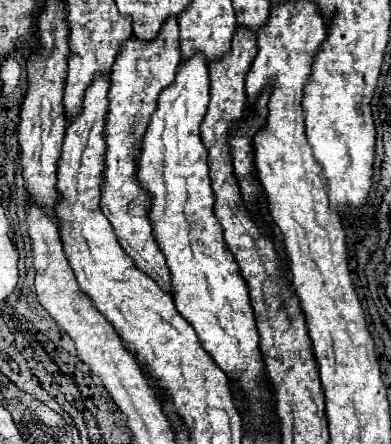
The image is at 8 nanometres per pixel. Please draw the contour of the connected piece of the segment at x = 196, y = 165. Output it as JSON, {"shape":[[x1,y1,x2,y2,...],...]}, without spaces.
{"shape":[[195,53,191,59,181,61,177,69,175,81,165,87,159,93,157,109,151,115,149,127,143,137,141,157,139,157,139,169,137,179,141,187,151,197,151,209,149,219,153,225,153,233,157,239,159,249,163,249,163,255,167,257,167,267,171,275,171,297,175,301,177,311,195,327,203,349,213,357,213,361,231,377,235,379,247,399,247,419,249,427,263,427,265,421,265,405,271,397,267,383,263,379,265,365,259,351,259,333,255,327,255,315,249,303,249,289,239,273,239,267,231,255,231,251,225,245,223,229,213,213,213,191,211,191,211,179,209,179,209,167,207,167,207,149,201,143,199,137,199,125,205,117,209,105,209,67,203,53]]}

